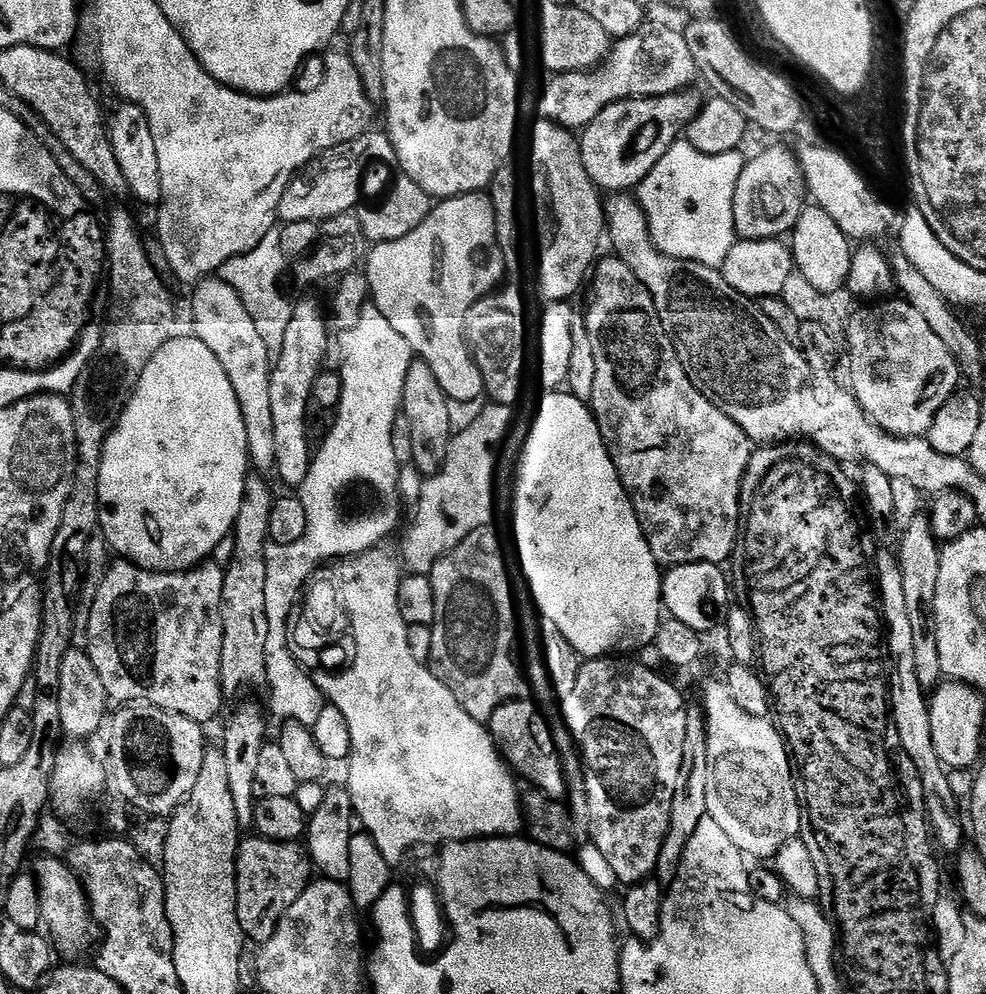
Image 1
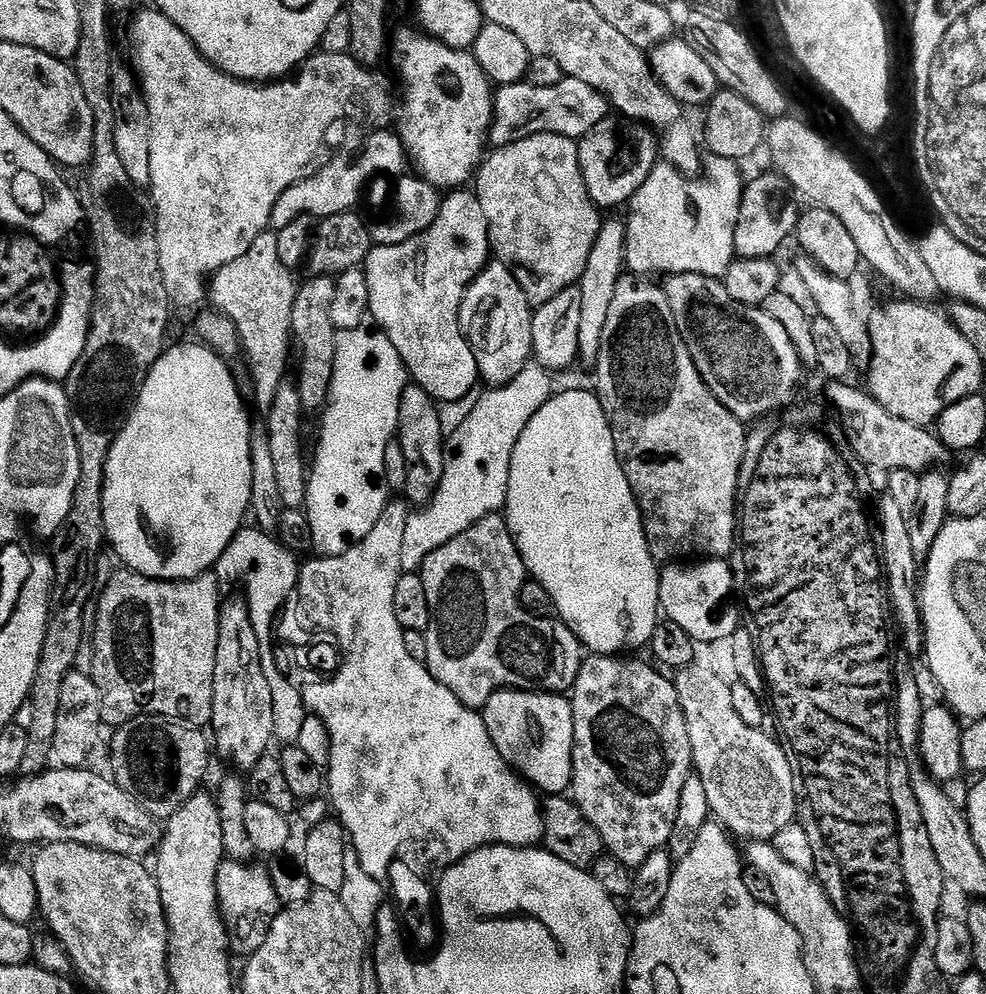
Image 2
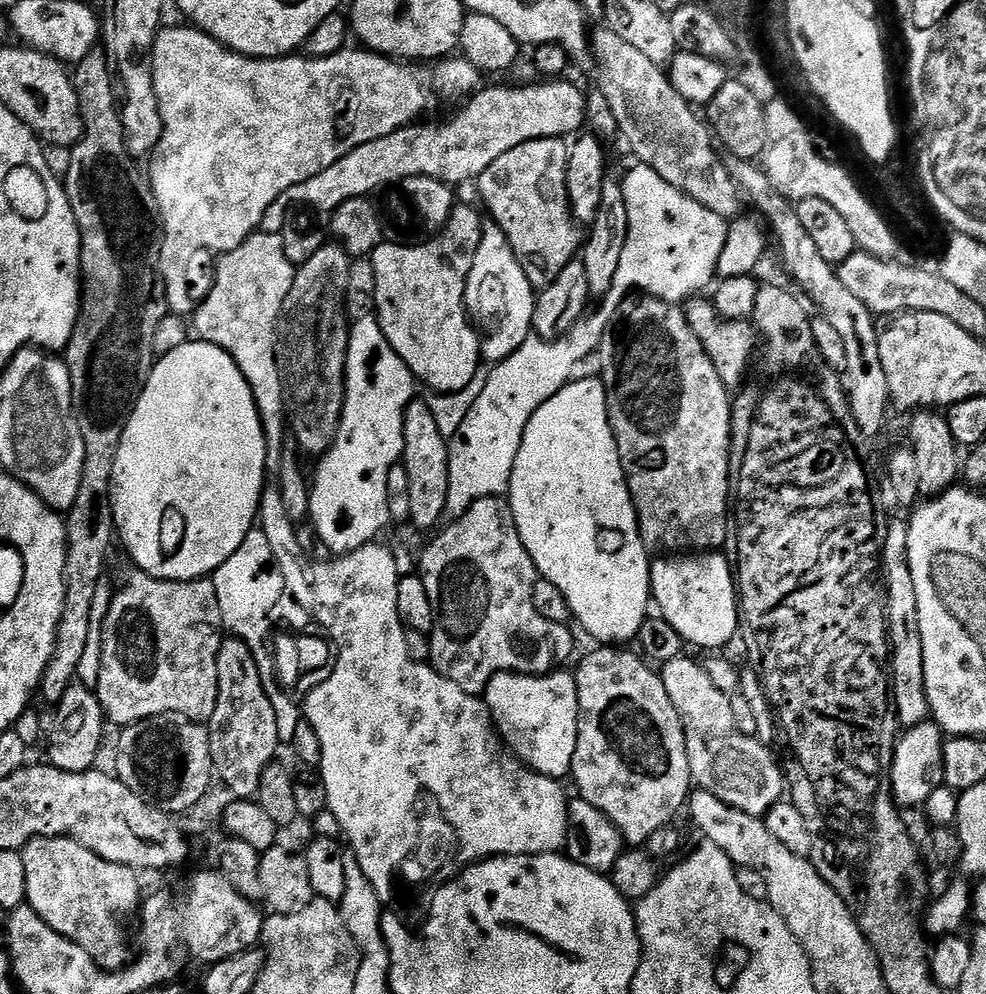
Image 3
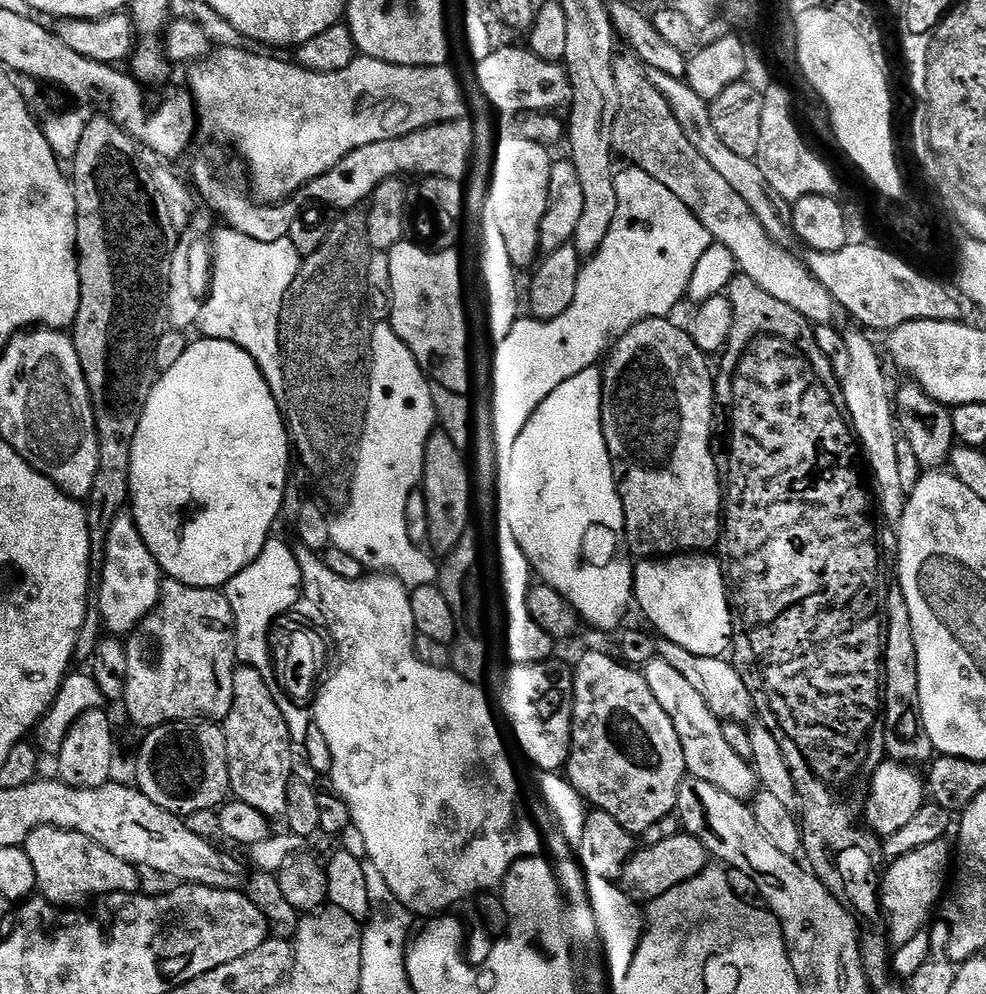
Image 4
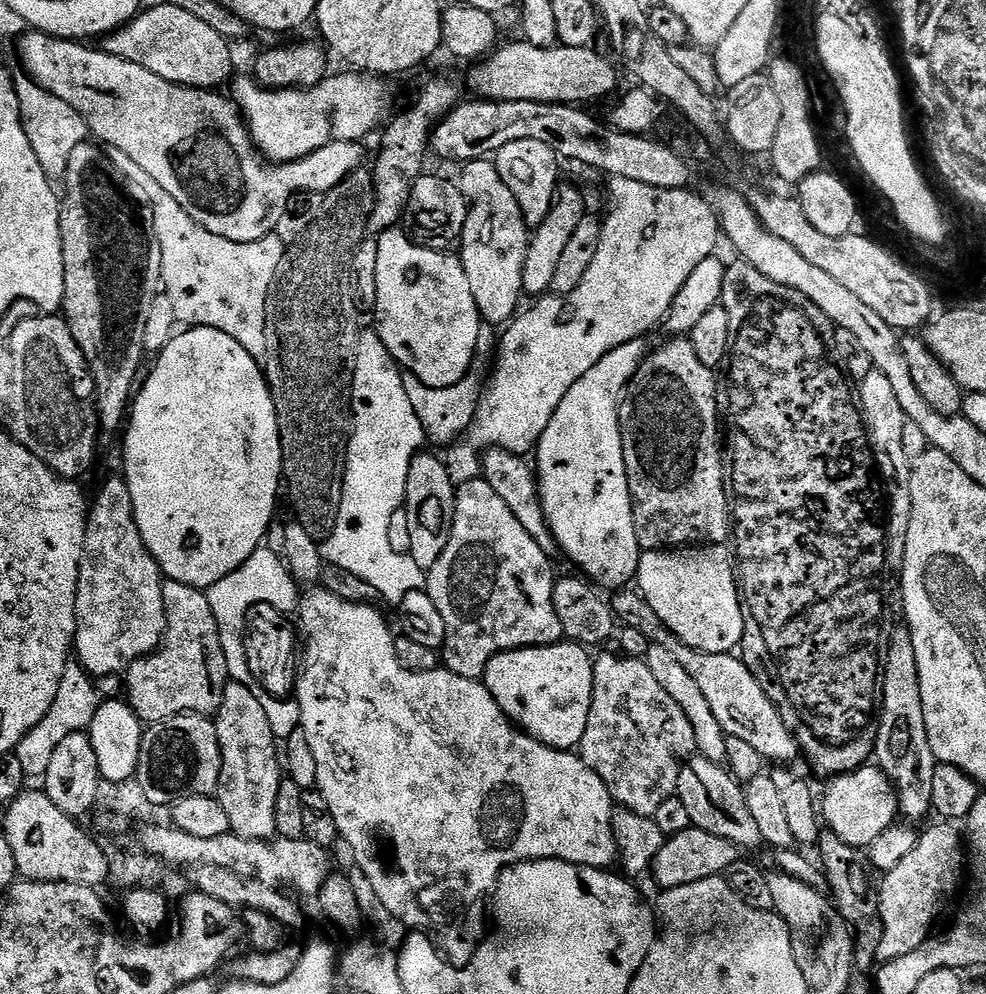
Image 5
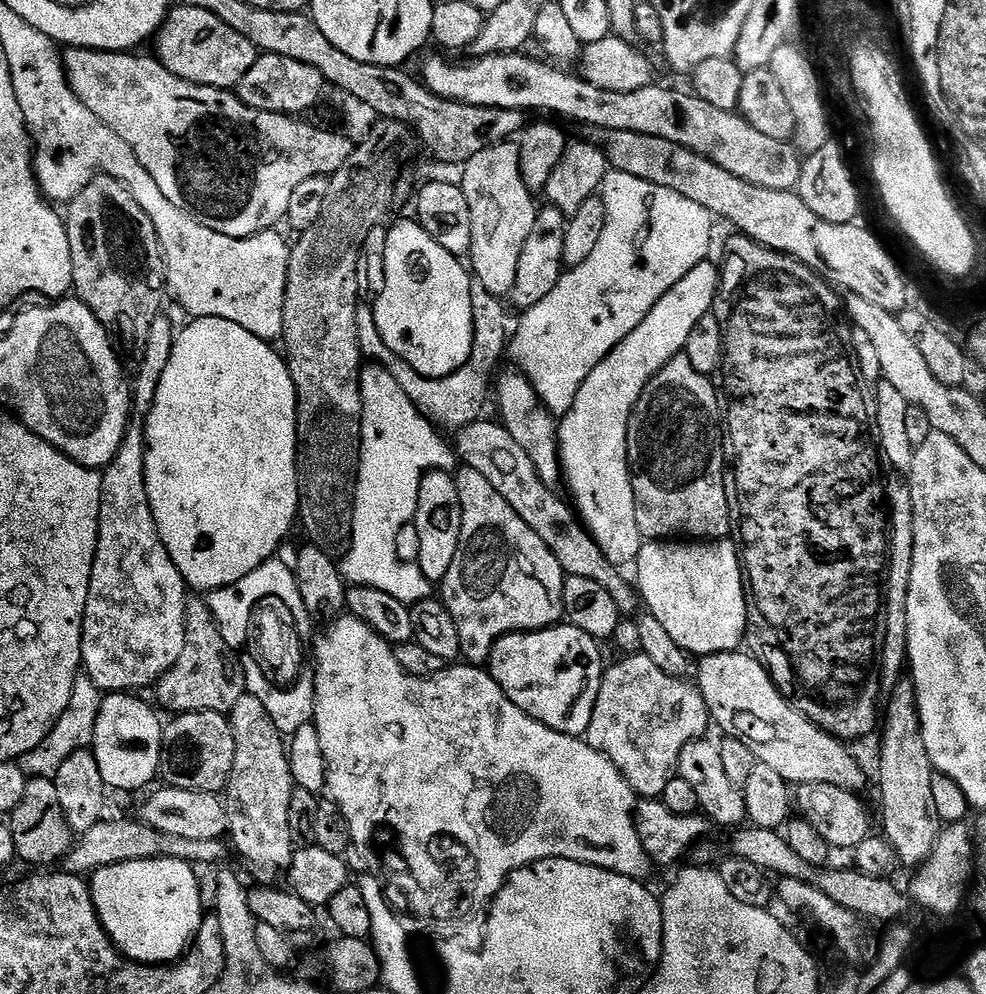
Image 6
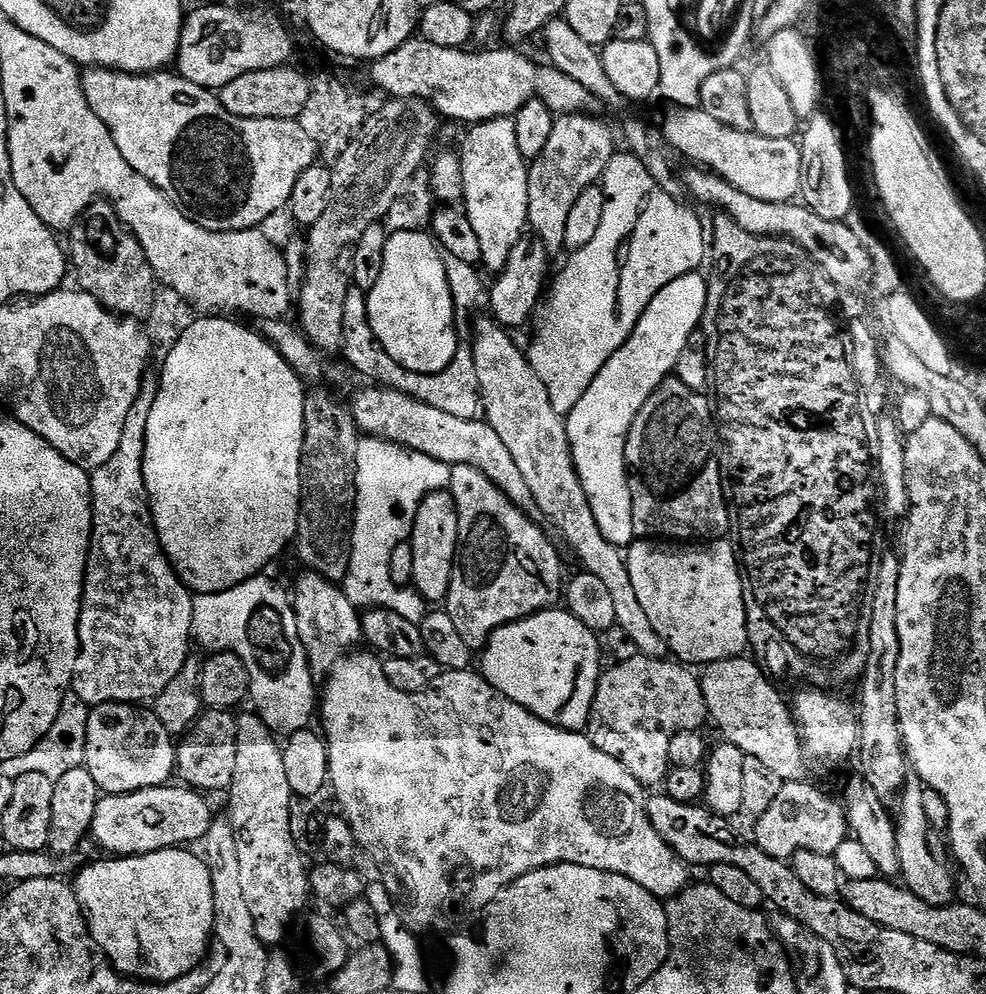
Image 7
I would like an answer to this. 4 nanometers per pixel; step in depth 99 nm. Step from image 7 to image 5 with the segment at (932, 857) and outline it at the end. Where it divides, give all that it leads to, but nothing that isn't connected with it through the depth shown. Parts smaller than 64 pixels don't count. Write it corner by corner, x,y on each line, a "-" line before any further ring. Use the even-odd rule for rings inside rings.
907,627
891,629
886,640
886,655
882,660
882,687
878,692
878,723
876,726
875,767
886,774
886,778
896,787
896,797
900,807
899,815
905,821
915,822
932,812
934,770
938,763
934,750
930,750
930,738
926,734
926,722
922,714
922,694
918,682
918,658
914,658
914,642

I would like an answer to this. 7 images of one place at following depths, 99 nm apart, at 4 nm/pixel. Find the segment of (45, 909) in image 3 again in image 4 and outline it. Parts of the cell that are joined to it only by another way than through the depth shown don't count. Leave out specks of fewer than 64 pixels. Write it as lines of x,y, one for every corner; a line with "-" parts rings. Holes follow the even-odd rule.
49,824
35,827
23,837
24,854
32,867
34,888
43,899
57,906
76,906
83,896
100,892
104,884
96,880
99,868
117,867
117,860
105,848
99,848
94,841
65,828
52,828

